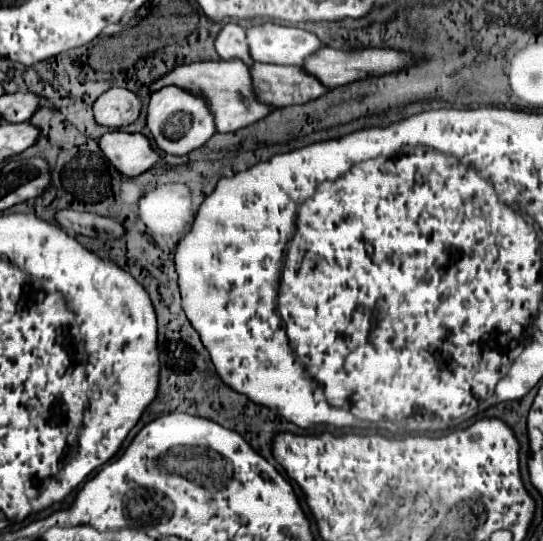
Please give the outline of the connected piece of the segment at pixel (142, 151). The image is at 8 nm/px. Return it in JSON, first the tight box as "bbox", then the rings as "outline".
{"bbox":[98,130,160,176],"outline":[[[112,130],[98,138],[98,146],[110,164],[114,164],[114,168],[118,168],[118,172],[124,176],[138,176],[160,158],[150,146],[148,138],[142,134]]]}

